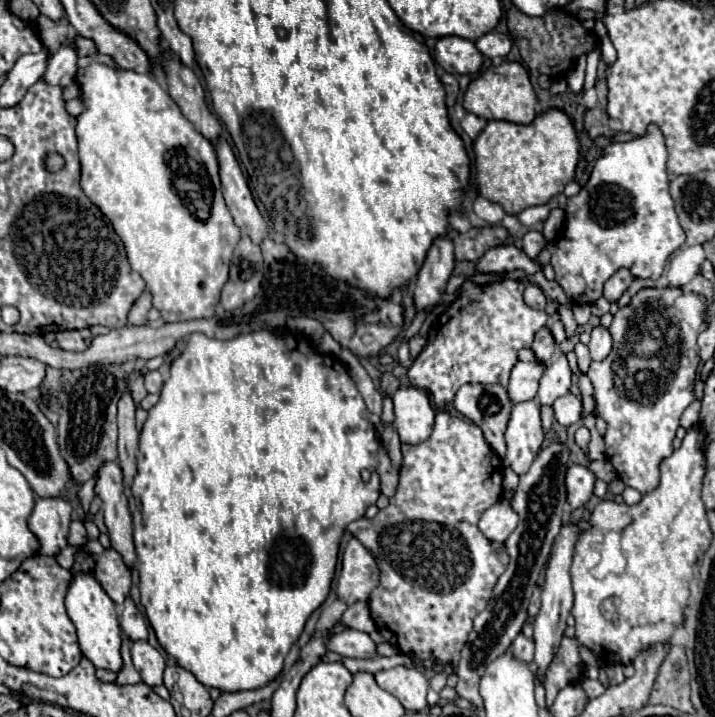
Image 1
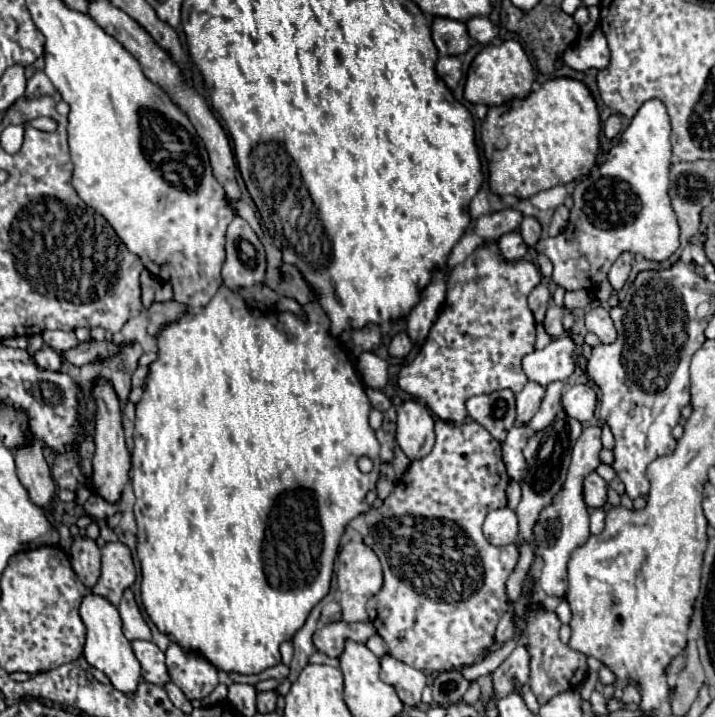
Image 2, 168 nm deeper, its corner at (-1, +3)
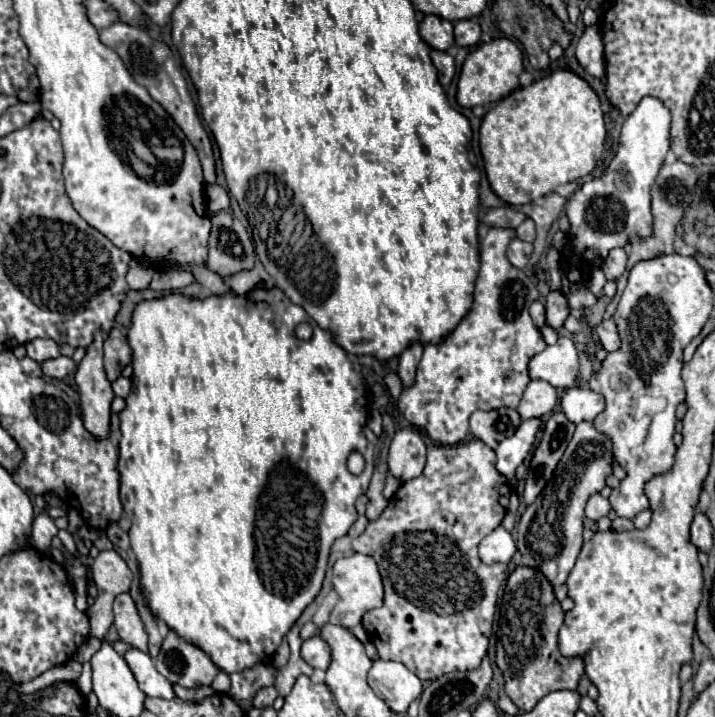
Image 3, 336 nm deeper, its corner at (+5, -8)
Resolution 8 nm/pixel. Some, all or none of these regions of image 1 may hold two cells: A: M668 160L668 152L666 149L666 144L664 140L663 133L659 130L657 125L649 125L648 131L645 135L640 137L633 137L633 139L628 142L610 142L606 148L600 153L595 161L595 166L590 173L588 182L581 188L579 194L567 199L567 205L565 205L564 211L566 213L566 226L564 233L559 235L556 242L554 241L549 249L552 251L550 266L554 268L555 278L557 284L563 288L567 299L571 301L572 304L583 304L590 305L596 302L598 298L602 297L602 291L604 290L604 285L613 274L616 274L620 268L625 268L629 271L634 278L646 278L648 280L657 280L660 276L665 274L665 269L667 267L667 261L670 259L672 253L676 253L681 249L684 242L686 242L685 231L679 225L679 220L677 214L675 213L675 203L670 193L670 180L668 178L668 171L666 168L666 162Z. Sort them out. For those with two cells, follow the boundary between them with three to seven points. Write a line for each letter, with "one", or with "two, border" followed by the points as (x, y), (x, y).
A: one

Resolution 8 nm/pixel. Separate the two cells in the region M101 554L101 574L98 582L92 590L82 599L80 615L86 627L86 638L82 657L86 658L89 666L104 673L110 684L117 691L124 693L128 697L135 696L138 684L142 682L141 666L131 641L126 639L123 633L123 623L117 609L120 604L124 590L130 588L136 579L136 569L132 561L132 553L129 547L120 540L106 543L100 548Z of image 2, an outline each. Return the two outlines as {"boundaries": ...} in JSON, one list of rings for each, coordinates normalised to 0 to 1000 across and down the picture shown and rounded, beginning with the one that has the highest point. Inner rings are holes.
{"boundaries":[[[[165,753],[143,762],[140,773],[141,801],[127,826],[164,847],[173,823],[187,815],[192,803],[185,771],[180,763]]],[[[127,824],[115,835],[112,845],[112,858],[117,873],[120,874],[120,890],[115,916],[120,918],[124,929],[137,933],[145,939],[154,954],[164,964],[173,967],[179,972],[189,971],[193,962],[193,954],[199,951],[197,929],[187,907],[183,902],[183,894],[176,891],[172,883],[172,869],[164,847],[155,844],[145,833],[131,830]]]]}

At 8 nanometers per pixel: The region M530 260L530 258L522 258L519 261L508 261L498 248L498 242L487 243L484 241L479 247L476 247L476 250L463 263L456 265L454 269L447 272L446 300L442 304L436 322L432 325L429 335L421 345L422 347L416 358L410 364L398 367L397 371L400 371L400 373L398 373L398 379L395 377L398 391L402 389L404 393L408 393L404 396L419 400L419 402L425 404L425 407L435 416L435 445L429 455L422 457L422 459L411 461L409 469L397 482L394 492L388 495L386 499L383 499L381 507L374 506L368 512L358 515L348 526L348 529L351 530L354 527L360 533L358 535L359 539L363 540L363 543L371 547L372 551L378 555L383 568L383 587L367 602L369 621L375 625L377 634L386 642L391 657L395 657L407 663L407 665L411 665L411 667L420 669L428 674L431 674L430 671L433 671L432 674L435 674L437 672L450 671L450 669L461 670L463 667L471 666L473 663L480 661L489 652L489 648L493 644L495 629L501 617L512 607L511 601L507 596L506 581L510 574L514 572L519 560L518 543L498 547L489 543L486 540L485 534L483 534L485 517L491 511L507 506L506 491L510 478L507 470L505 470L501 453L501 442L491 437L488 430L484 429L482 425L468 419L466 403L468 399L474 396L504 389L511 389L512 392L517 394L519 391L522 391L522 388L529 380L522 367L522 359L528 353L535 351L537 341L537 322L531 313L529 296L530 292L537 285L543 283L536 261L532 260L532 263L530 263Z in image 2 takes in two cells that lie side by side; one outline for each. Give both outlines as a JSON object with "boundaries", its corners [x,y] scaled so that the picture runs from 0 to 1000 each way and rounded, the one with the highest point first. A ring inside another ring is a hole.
{"boundaries":[[[[676,338],[670,344],[666,344],[666,349],[653,358],[648,367],[638,370],[635,375],[629,379],[625,379],[624,389],[624,418],[618,424],[615,437],[604,453],[604,457],[600,462],[600,467],[596,476],[589,481],[587,491],[582,495],[582,499],[573,508],[557,512],[557,529],[552,526],[554,536],[557,538],[557,545],[562,543],[566,550],[565,552],[578,555],[579,558],[586,558],[586,561],[594,563],[594,568],[600,570],[608,583],[615,583],[618,587],[627,587],[628,590],[646,591],[650,590],[655,584],[655,575],[652,570],[652,562],[655,556],[659,556],[667,551],[676,551],[681,548],[690,548],[691,545],[715,543],[720,550],[730,545],[730,541],[738,533],[738,524],[730,512],[730,501],[748,490],[748,480],[751,476],[751,449],[747,439],[743,437],[740,427],[740,413],[741,407],[751,400],[751,397],[759,395],[759,389],[755,381],[754,374],[751,374],[750,364],[744,363],[741,367],[741,360],[726,361],[726,364],[710,364],[702,356],[702,351],[697,346],[697,338],[681,339]]],[[[653,584],[650,590],[636,591],[627,587],[608,586],[608,621],[603,632],[575,643],[572,654],[564,665],[555,672],[551,686],[536,696],[533,707],[520,707],[515,714],[501,718],[488,729],[487,738],[498,738],[503,746],[502,752],[520,764],[520,768],[529,774],[529,780],[536,792],[536,819],[520,831],[513,840],[513,855],[516,866],[524,872],[529,886],[537,891],[543,901],[547,916],[575,927],[590,937],[604,940],[611,937],[629,936],[629,933],[645,934],[648,930],[659,929],[671,922],[683,909],[691,894],[692,877],[710,851],[715,849],[715,838],[709,831],[708,810],[713,801],[719,798],[720,789],[726,781],[724,757],[708,762],[692,762],[680,753],[676,745],[676,729],[678,721],[692,710],[701,710],[709,706],[709,681],[713,672],[709,656],[701,632],[701,616],[694,615],[685,608],[681,598],[666,587]]]]}

